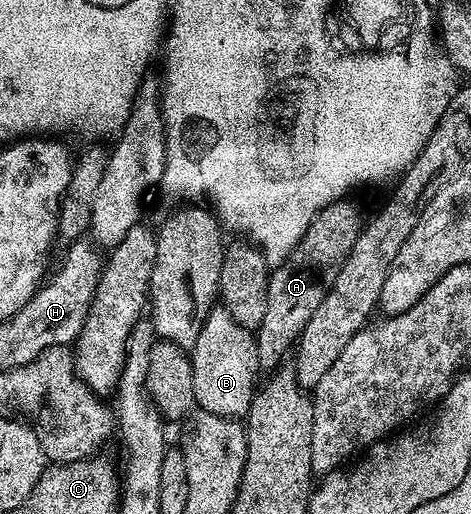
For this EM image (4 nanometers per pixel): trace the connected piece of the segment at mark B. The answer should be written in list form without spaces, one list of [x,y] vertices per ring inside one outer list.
[[[218,306],[206,315],[204,326],[200,326],[200,336],[196,338],[193,348],[189,349],[188,355],[192,366],[195,405],[212,414],[245,417],[256,391],[254,375],[260,372],[255,333],[240,326],[232,314]]]

